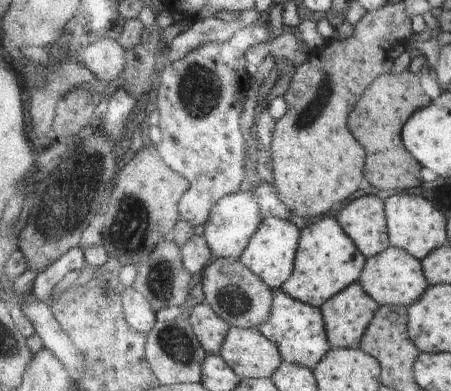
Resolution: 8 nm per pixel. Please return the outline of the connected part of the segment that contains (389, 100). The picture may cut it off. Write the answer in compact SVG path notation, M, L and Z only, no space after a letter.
M414 70L404 72L386 71L380 75L367 92L359 100L352 111L352 132L356 132L358 140L368 148L368 182L378 190L410 190L414 186L422 186L423 164L404 144L404 126L419 111L433 103L428 92L422 86L422 78Z

